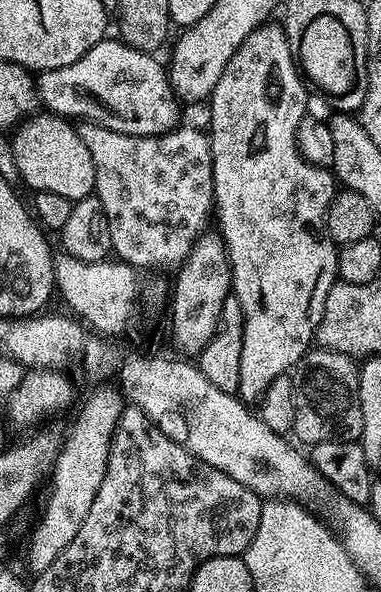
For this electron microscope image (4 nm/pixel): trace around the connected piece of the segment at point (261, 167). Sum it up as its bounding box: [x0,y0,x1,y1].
[209,21,339,405]

